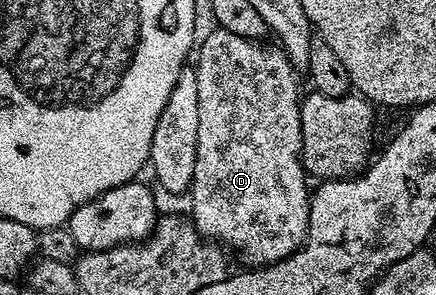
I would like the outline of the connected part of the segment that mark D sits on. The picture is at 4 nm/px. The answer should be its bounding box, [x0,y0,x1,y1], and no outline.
[190,27,310,266]

